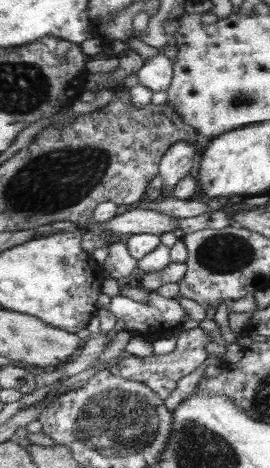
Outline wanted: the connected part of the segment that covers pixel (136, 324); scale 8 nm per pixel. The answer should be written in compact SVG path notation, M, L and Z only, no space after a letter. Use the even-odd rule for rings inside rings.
M149 291L148 300L149 304L143 304L117 294L104 308L124 322L125 330L140 331L141 337L146 333L169 335L171 329L188 319L187 312L177 302L179 298L163 297L161 293Z

